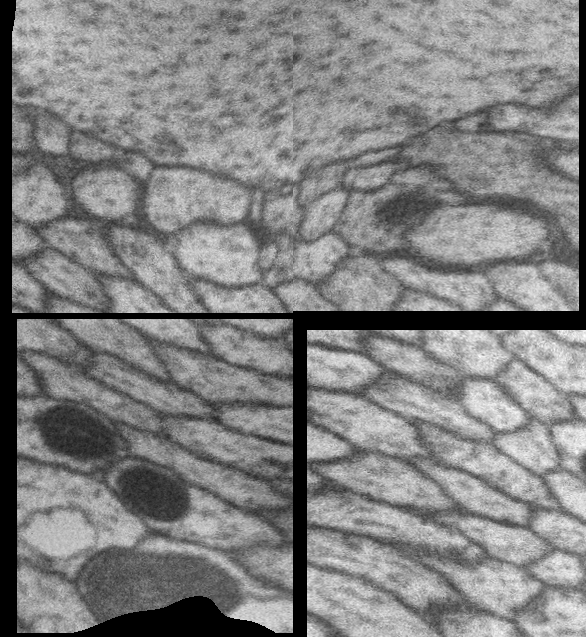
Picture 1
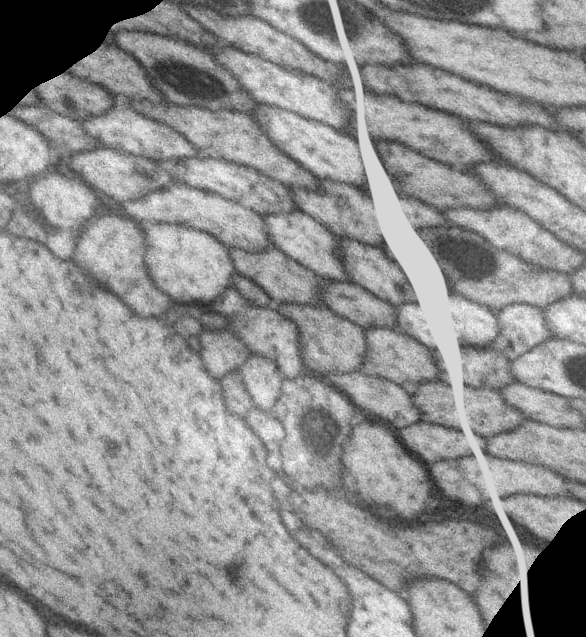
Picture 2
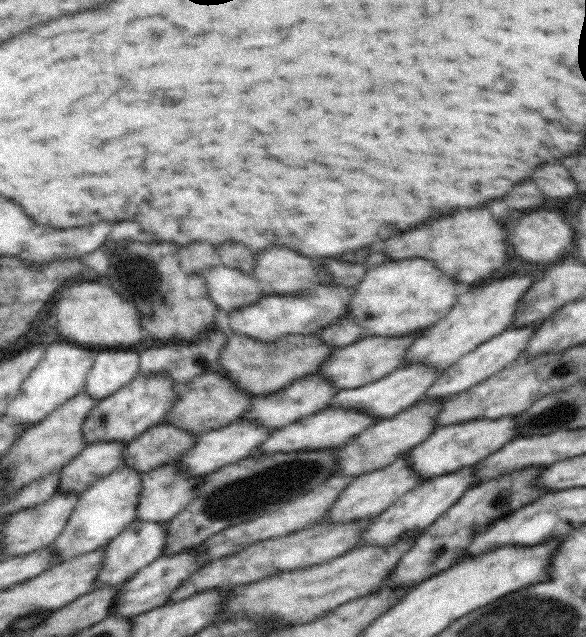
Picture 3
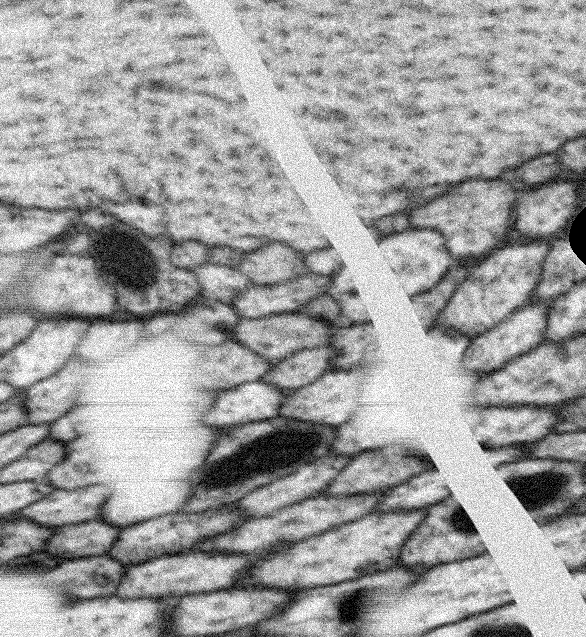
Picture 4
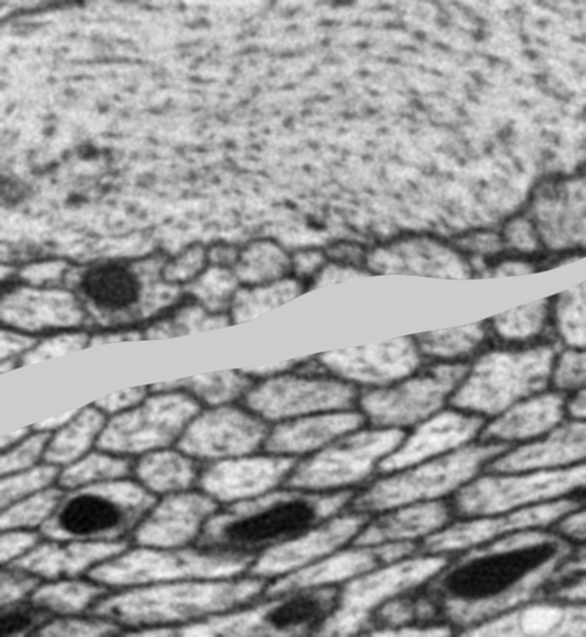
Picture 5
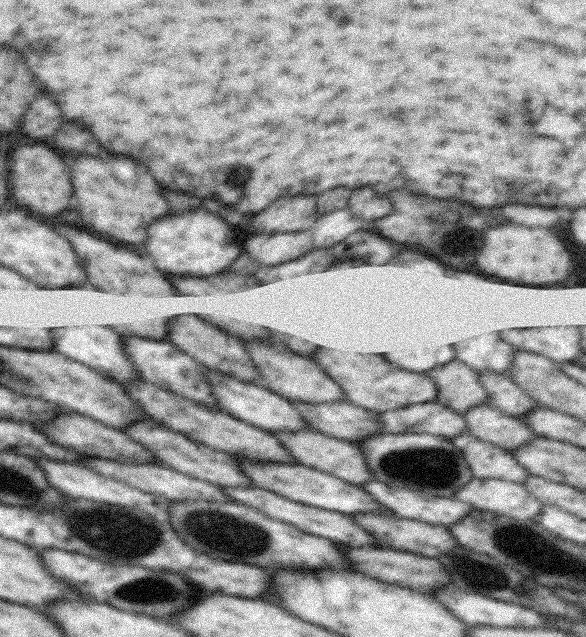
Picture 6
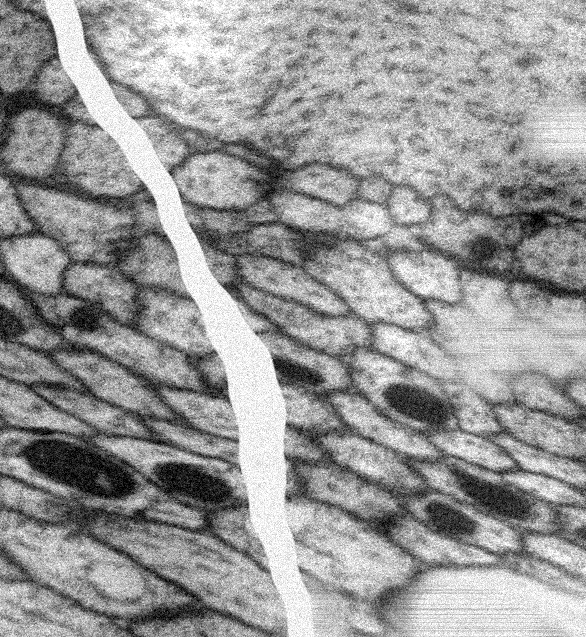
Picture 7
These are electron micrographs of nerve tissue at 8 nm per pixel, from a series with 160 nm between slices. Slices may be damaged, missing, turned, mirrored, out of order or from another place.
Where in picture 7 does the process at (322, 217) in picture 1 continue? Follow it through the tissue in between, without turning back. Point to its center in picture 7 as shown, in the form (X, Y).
(364, 220)

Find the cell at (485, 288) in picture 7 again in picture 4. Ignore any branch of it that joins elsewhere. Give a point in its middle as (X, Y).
(48, 348)

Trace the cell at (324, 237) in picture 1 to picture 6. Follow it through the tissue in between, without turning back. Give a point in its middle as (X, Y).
(274, 249)

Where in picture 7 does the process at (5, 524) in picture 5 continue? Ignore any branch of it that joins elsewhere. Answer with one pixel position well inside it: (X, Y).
(474, 413)

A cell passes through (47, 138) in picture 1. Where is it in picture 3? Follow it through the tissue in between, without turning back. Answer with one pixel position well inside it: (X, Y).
(554, 182)

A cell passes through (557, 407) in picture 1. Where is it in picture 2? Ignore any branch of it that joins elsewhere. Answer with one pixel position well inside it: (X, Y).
(484, 366)

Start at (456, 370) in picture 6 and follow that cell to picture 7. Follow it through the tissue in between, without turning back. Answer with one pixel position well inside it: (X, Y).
(454, 328)

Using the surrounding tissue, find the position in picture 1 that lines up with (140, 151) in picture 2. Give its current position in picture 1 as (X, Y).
(121, 277)

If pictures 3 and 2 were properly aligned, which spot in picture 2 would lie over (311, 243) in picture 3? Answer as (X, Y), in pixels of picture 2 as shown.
(182, 359)

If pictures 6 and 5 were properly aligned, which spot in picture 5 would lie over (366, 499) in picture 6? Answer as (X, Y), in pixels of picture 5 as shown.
(165, 559)

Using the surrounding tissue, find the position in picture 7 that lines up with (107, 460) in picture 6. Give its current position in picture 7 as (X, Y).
(82, 404)

